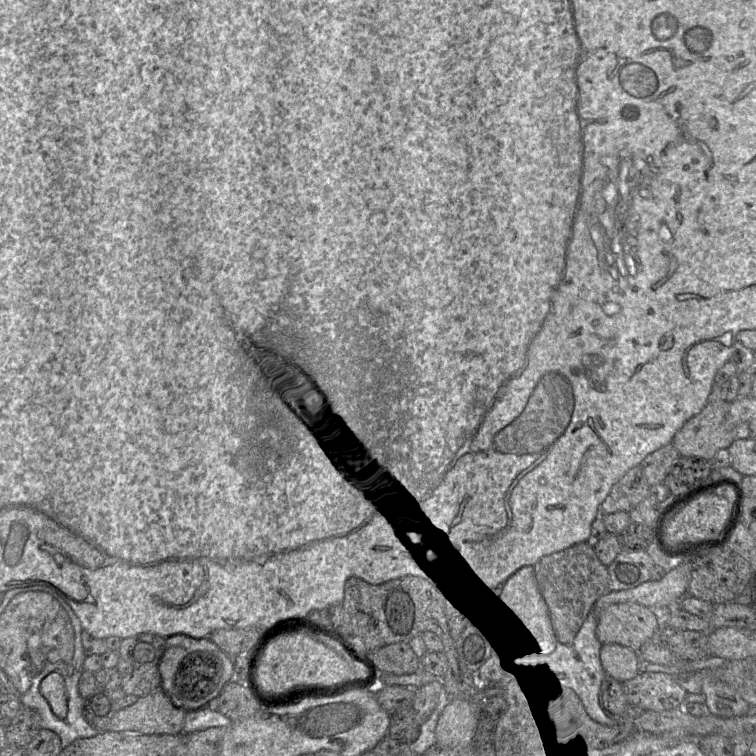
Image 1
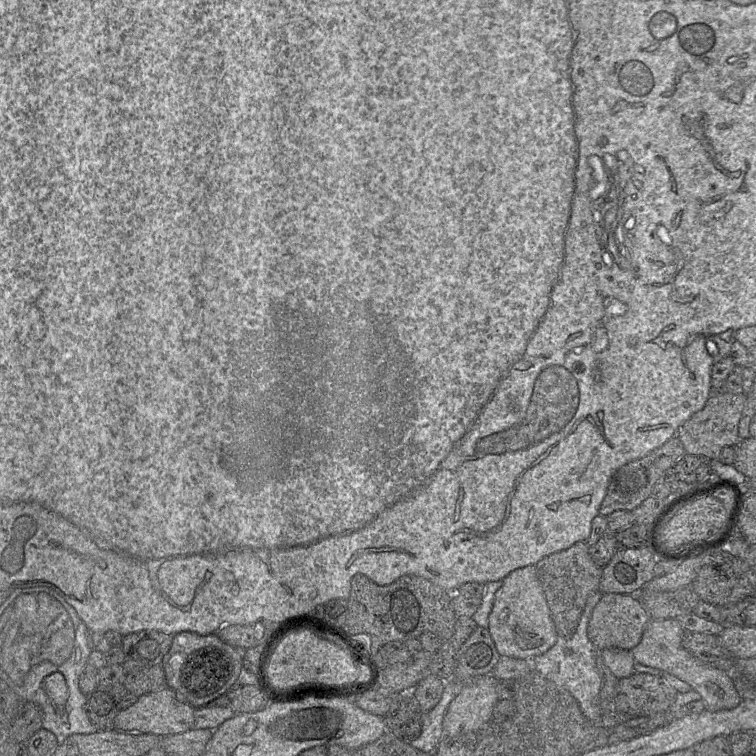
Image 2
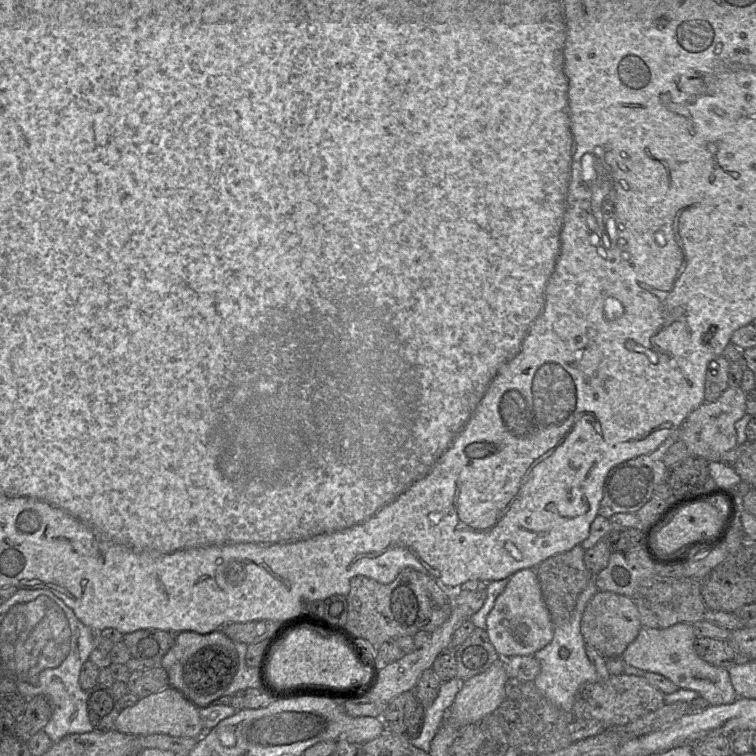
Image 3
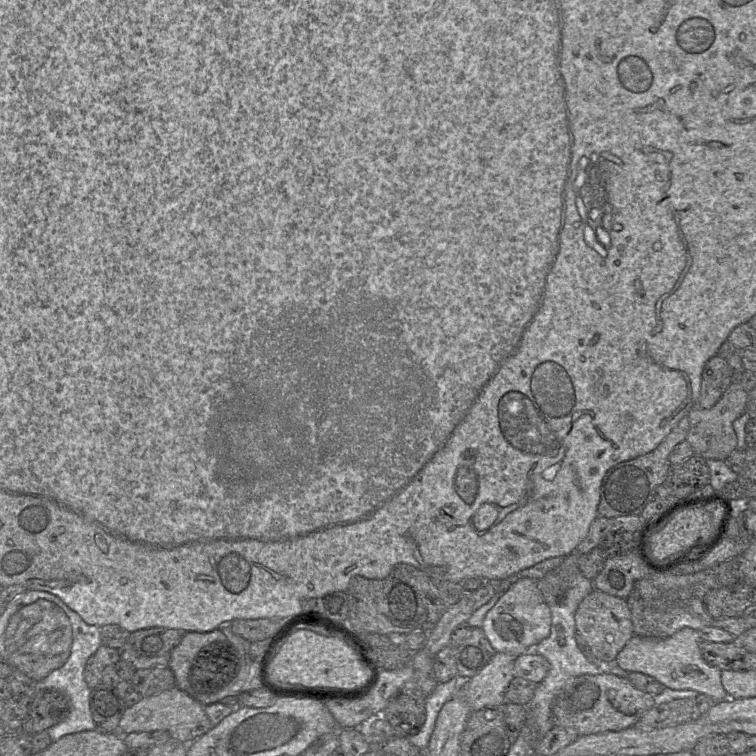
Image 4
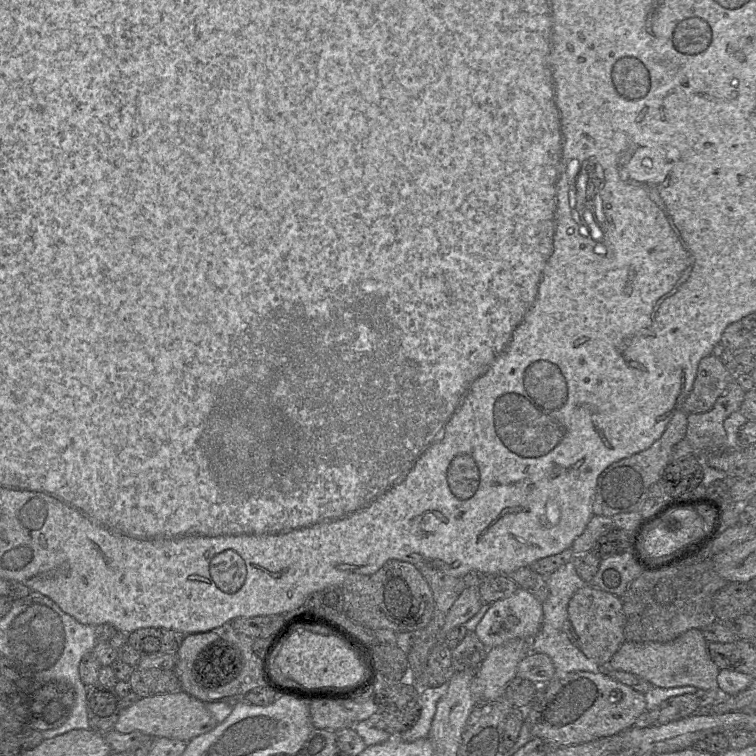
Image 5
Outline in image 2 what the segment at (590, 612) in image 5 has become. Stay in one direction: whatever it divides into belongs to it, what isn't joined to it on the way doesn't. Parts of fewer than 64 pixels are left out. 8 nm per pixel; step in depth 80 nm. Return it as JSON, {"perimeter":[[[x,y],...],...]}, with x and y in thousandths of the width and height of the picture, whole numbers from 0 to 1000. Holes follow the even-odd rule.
{"perimeter":[[[800,784],[784,806],[776,837],[791,860],[803,857],[835,860],[845,851],[860,820],[841,787]]]}

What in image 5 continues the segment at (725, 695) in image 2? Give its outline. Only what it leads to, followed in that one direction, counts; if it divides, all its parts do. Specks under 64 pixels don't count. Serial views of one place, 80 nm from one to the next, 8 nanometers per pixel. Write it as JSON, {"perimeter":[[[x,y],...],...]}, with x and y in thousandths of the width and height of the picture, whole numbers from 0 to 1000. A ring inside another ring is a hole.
{"perimeter":[[[911,832],[885,849],[827,848],[807,872],[804,882],[843,893],[868,909],[918,907],[922,911],[950,913],[952,885],[942,874],[937,851],[925,832]]]}

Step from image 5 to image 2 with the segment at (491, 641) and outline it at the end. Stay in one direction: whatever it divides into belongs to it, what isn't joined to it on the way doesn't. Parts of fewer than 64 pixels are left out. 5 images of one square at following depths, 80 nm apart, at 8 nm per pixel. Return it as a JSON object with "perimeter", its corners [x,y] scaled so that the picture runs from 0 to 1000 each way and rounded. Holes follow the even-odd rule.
{"perimeter":[[[708,749],[675,757],[656,782],[646,833],[663,869],[701,873],[725,861],[738,839],[729,817]]]}

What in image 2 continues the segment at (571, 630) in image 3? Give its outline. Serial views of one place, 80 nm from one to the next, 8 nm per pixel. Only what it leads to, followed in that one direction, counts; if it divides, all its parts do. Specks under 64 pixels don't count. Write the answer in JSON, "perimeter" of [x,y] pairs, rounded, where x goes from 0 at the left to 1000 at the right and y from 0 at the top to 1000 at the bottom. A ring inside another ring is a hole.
{"perimeter":[[[790,782],[778,790],[765,828],[754,844],[738,841],[734,852],[725,861],[701,872],[706,886],[738,907],[746,909],[758,919],[771,946],[780,954],[786,954],[798,943],[795,923],[792,922],[795,899],[788,884],[790,869],[795,860],[787,856],[776,837],[784,806],[792,796],[796,786]]]}

